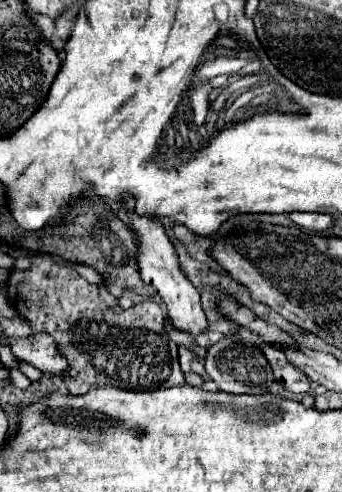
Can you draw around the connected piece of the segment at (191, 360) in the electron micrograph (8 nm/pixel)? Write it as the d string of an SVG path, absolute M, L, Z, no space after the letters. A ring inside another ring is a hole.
M179 346L179 364L181 364L181 370L183 372L197 372L201 374L205 380L209 380L207 372L203 370L203 358L199 358L195 352Z

